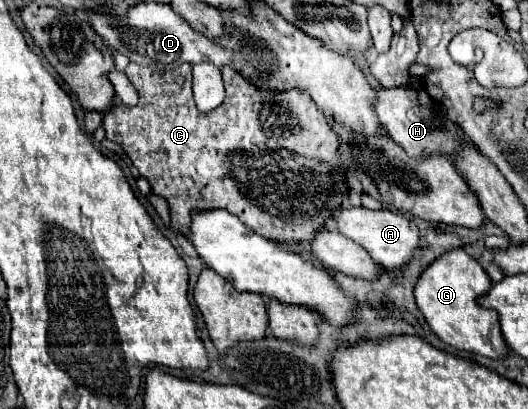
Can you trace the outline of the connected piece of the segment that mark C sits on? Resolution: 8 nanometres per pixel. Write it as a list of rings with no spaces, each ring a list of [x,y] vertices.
[[[129,64],[125,74],[139,94],[139,104],[127,106],[119,102],[107,110],[103,114],[105,136],[125,150],[139,174],[151,184],[151,192],[167,200],[171,226],[181,234],[189,232],[191,210],[225,208],[263,238],[275,242],[305,242],[341,206],[341,194],[347,194],[347,186],[341,168],[337,168],[339,140],[307,92],[273,92],[273,98],[267,98],[235,74],[231,66],[223,66],[225,100],[211,112],[199,112],[191,92],[191,64],[167,68],[167,72]]]

